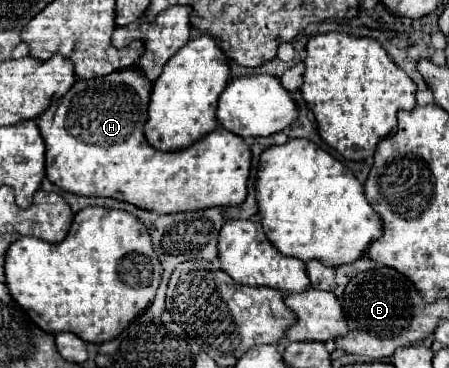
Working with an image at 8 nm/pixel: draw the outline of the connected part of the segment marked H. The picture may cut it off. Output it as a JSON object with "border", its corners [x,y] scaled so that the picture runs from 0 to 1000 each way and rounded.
{"border":[[[267,188],[254,193],[249,204],[232,204],[232,209],[209,209],[200,220],[169,220],[160,231],[160,242],[134,269],[116,274],[111,291],[80,323],[85,351],[94,361],[94,378],[102,389],[102,481],[111,486],[111,497],[120,497],[125,508],[134,508],[138,519],[165,524],[165,530],[192,530],[192,535],[249,535],[249,541],[267,541],[281,546],[290,557],[316,563],[325,573],[347,573],[347,579],[405,579],[405,573],[441,573],[441,568],[463,568],[463,563],[503,563],[503,557],[535,557],[548,541],[548,497],[552,497],[552,476],[557,476],[557,405],[543,389],[539,372],[517,367],[512,356],[499,356],[499,345],[477,351],[472,361],[463,361],[459,372],[450,372],[445,383],[437,383],[432,394],[423,394],[419,405],[405,410],[388,410],[388,416],[361,416],[347,410],[343,399],[330,394],[321,361],[316,361],[316,340],[325,334],[325,296],[330,296],[330,269],[334,269],[334,247],[339,247],[339,226],[307,193],[307,188]]]}

